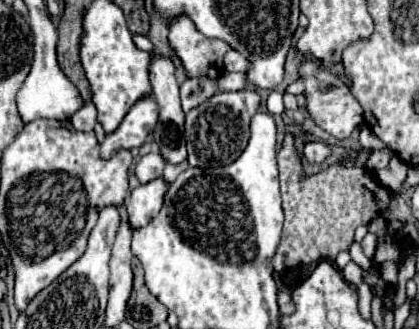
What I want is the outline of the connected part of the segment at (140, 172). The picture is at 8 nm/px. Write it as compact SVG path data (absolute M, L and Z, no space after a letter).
M151 152L151 154L145 154L137 166L135 166L135 176L141 184L147 184L155 178L161 178L163 174L163 168L165 168L165 158L161 158L161 154L157 152Z

